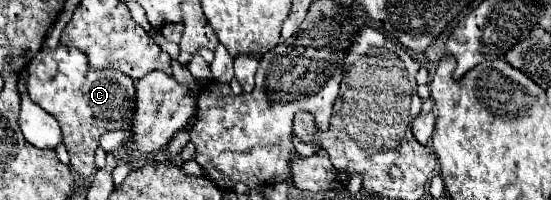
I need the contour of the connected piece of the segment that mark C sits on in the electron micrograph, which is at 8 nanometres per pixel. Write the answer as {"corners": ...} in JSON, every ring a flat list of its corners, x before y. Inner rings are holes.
{"corners":[[57,46,57,48,41,48,35,58,27,66,29,80,27,92,35,104,39,104,45,112,57,118,63,130,63,144,71,156,71,168,83,178,91,178,95,172,95,150,99,146,99,136,109,130,129,130,135,114,135,82,125,78,125,74,117,70,89,70,85,64,85,54,77,48]]}

